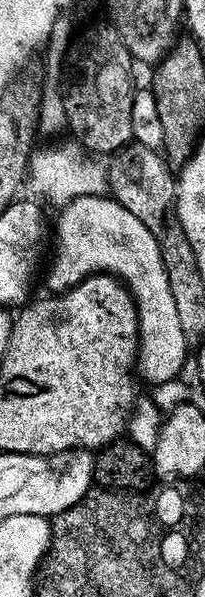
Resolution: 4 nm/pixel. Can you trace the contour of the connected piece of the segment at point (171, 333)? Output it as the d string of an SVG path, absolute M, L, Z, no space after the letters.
M110 195L82 196L70 200L58 209L59 221L55 224L55 257L51 260L51 269L47 272L47 284L52 293L66 292L74 284L79 284L87 276L106 274L122 280L127 291L135 299L135 313L139 319L139 354L137 357L138 375L148 380L148 385L154 386L177 378L187 358L189 341L181 330L178 321L177 306L170 291L168 274L161 259L160 246L157 238L149 234L149 230L137 219L137 214L129 214L123 204L119 204Z

